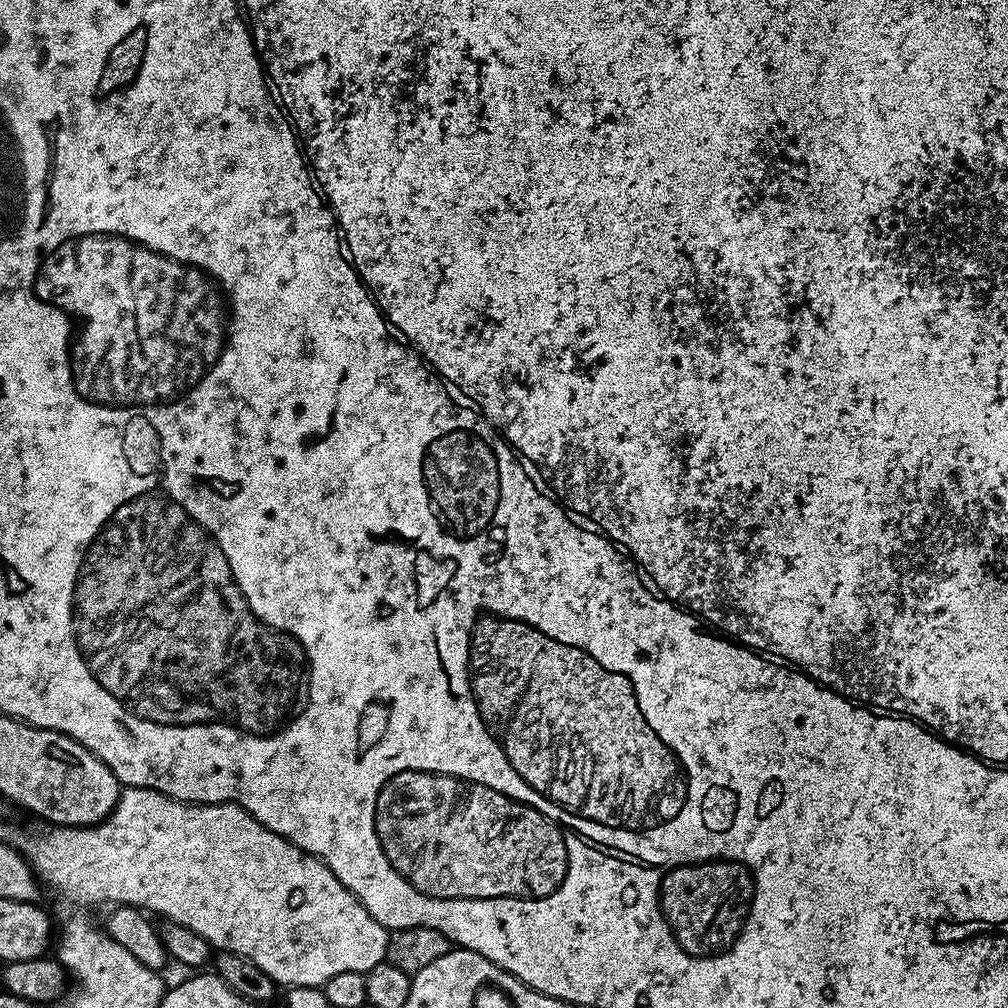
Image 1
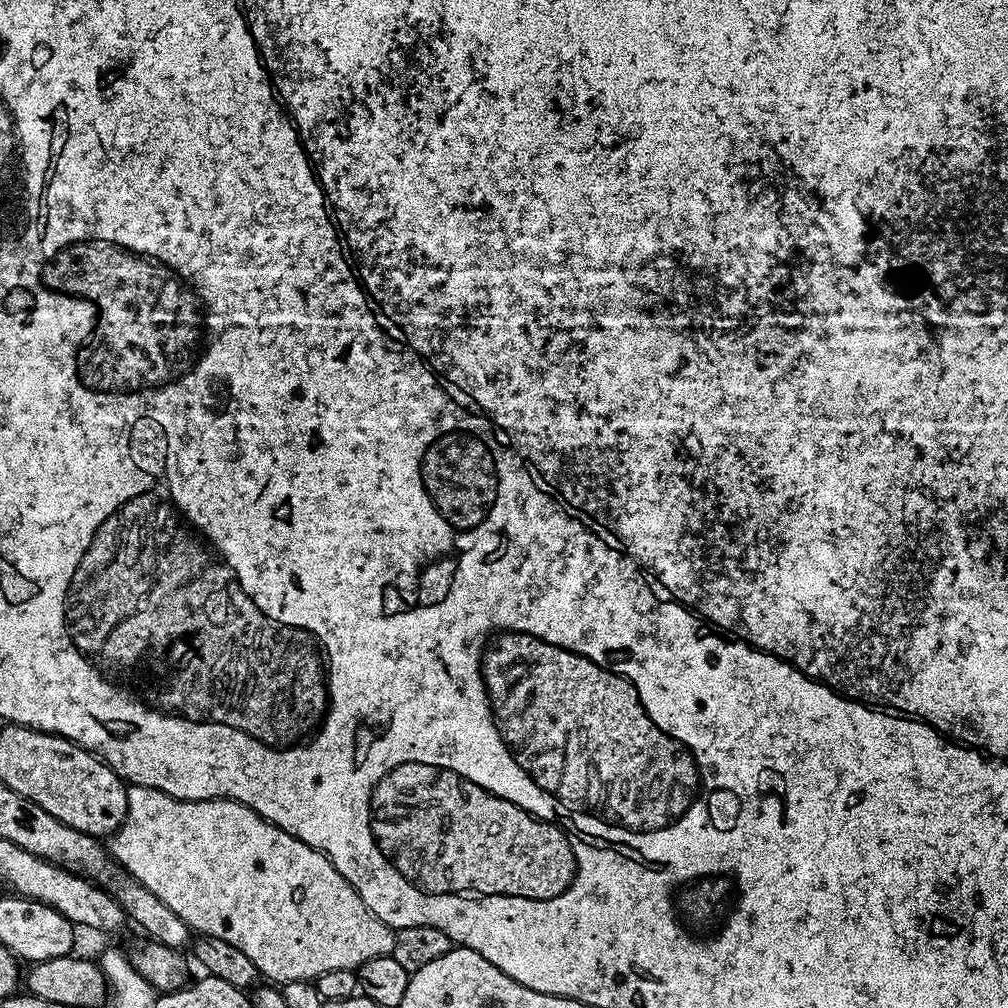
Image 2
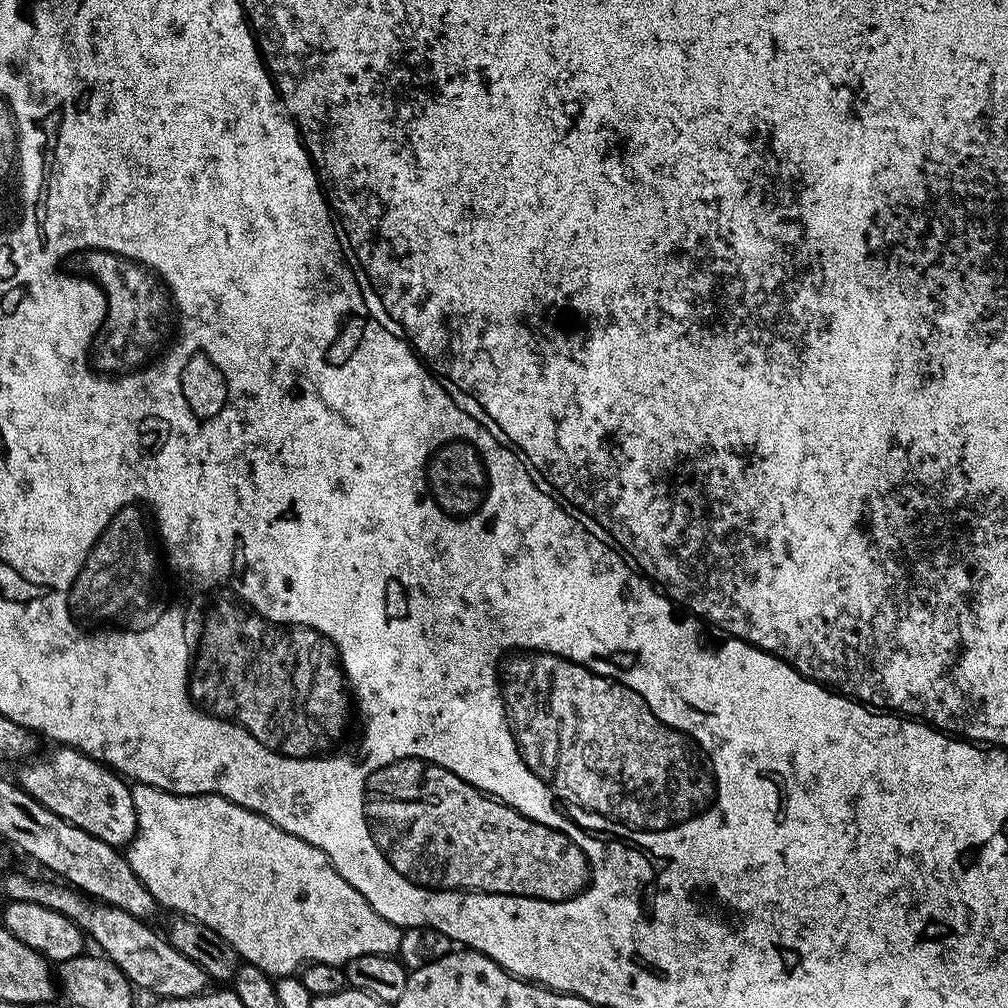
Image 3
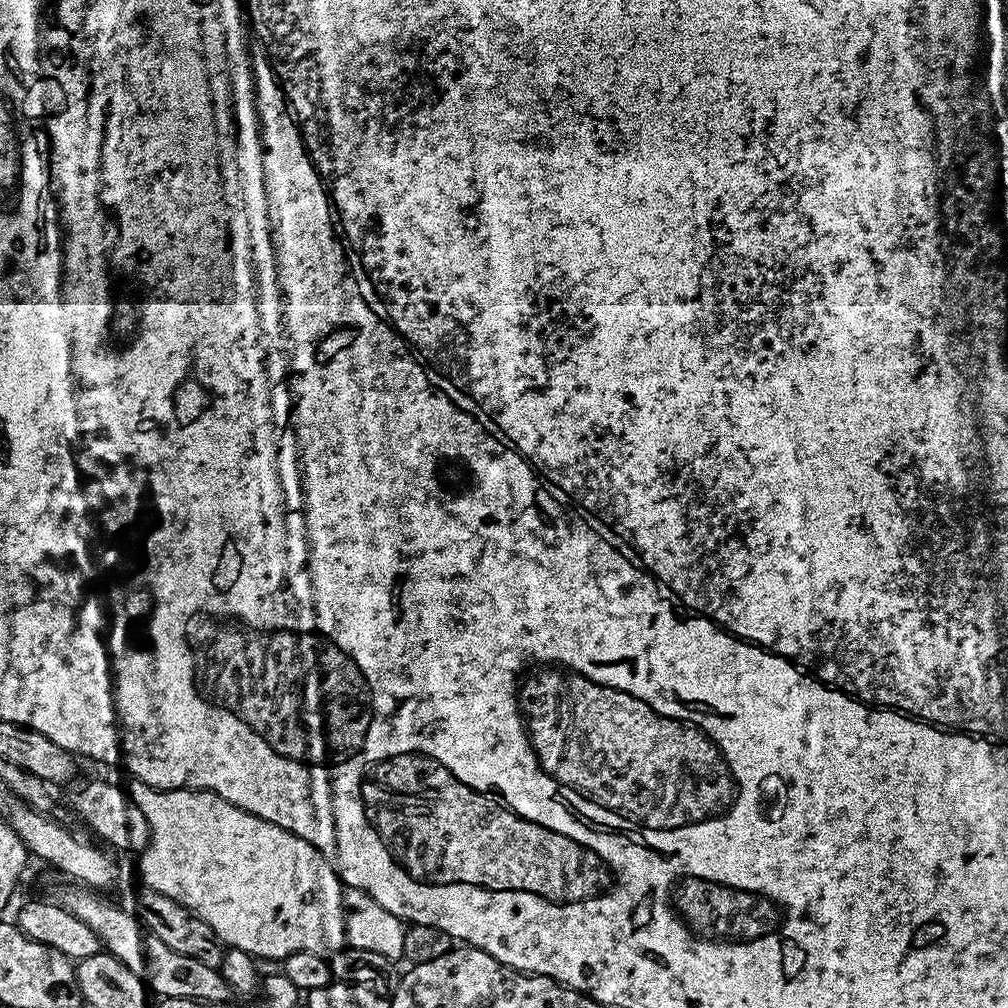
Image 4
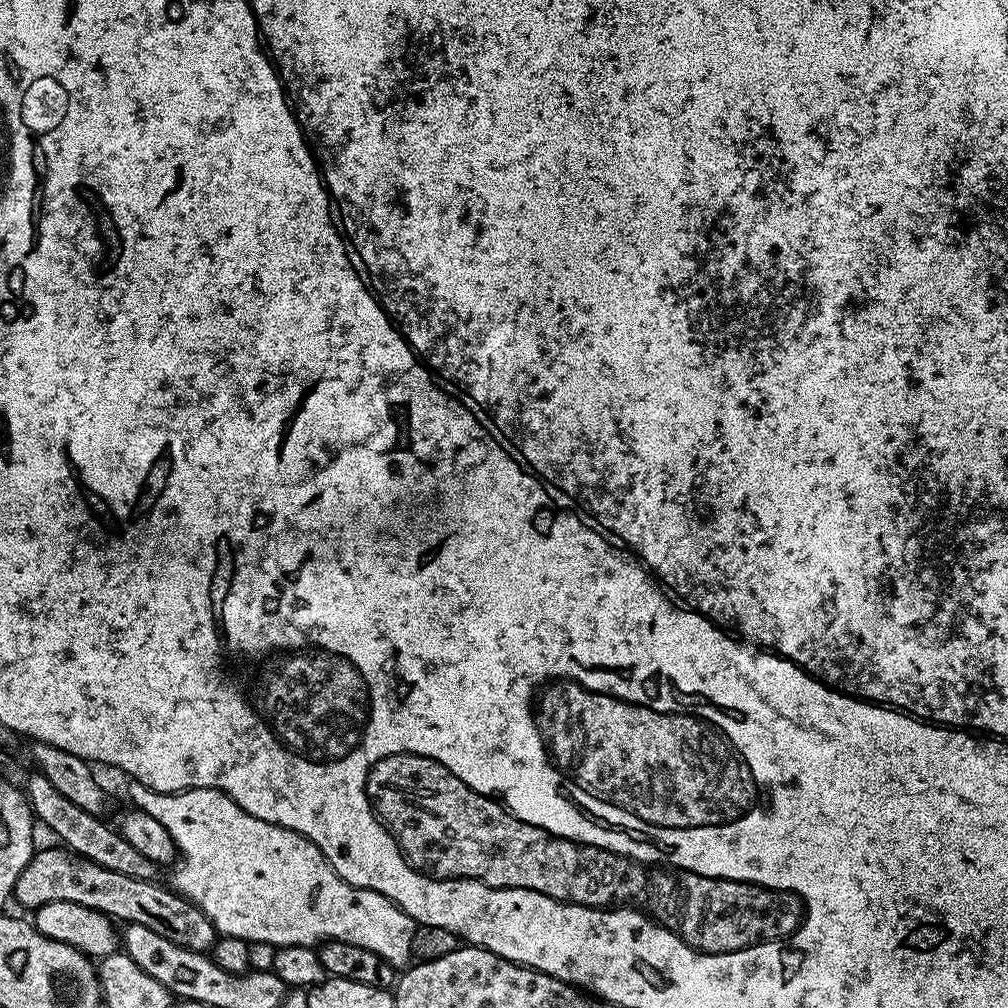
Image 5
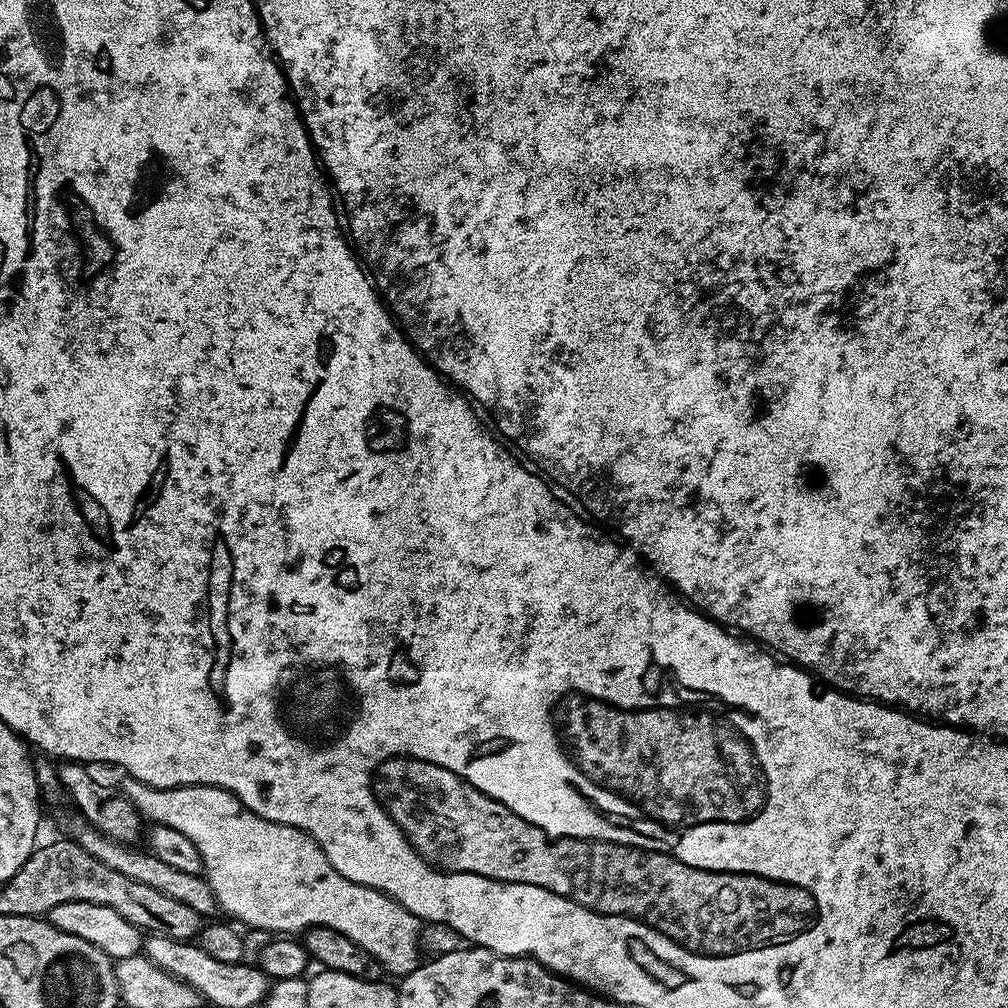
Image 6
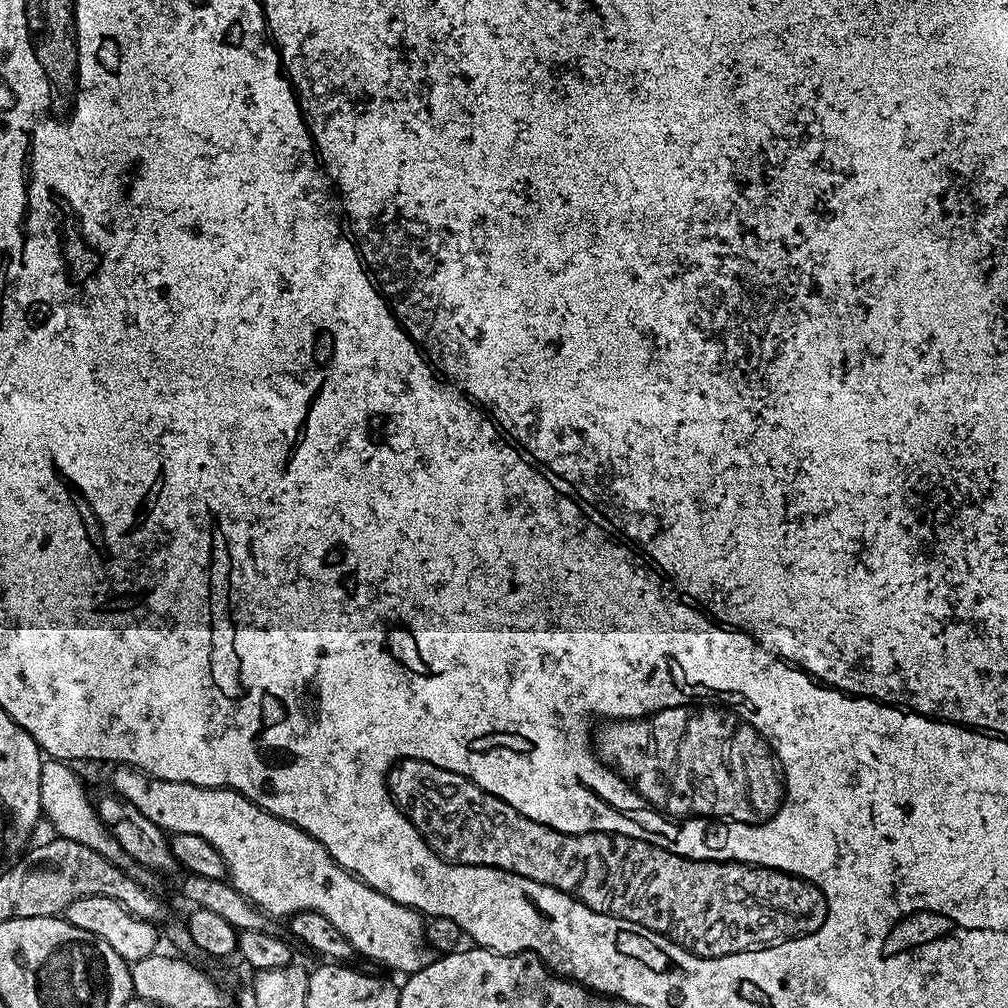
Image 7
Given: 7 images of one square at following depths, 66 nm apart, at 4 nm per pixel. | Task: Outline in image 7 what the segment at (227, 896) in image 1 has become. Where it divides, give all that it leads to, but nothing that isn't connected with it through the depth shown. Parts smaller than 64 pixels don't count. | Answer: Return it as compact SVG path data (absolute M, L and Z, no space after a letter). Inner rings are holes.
M120 766L115 769L112 784L115 795L128 800L150 822L154 822L165 833L198 834L214 846L220 857L224 859L227 879L247 900L268 913L273 918L287 918L296 912L314 910L326 914L342 934L352 943L353 949L360 952L368 960L376 964L385 964L396 972L411 974L430 966L438 958L437 953L426 946L424 939L425 917L414 908L408 908L397 900L392 900L386 893L379 892L368 884L362 883L357 876L347 872L334 862L334 858L310 834L306 834L298 826L278 818L273 812L262 810L254 802L250 802L240 792L230 788L199 788L193 784L159 780L147 776L138 768Z

